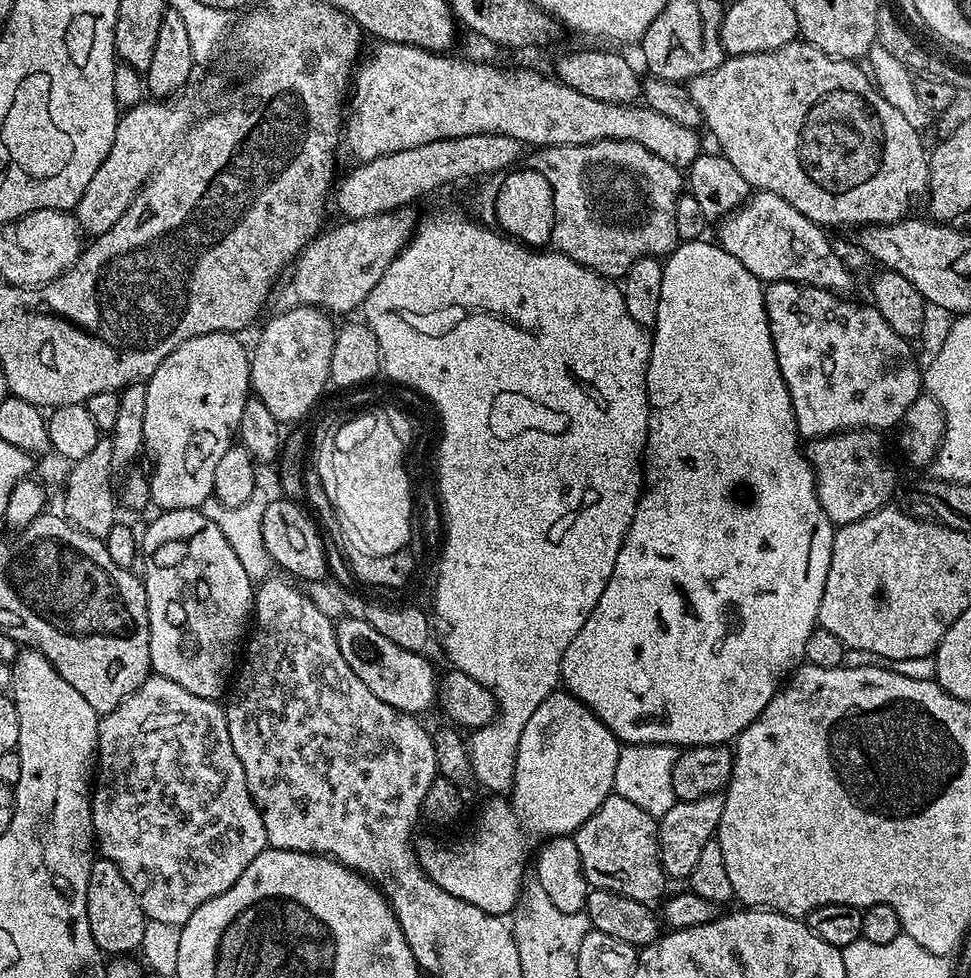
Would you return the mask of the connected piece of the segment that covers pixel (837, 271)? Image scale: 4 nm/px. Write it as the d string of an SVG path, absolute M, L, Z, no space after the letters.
M757 191L749 195L745 204L719 221L718 243L725 248L750 274L762 282L789 280L795 284L809 284L825 288L828 292L847 293L852 276L844 260L832 249L829 233L821 225L806 218L790 202L778 198L778 194Z

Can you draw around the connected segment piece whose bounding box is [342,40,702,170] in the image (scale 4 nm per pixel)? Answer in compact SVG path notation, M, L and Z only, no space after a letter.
M389 40L373 45L372 53L369 56L367 53L355 69L350 85L350 103L346 108L346 123L342 128L343 147L352 151L353 161L356 162L373 160L375 156L394 154L398 150L410 150L414 146L426 146L435 140L483 132L501 132L531 146L629 140L646 146L646 150L658 154L658 158L681 170L688 169L702 151L701 133L697 129L682 126L674 122L674 118L668 118L666 114L639 103L598 102L594 98L586 98L586 94L578 94L578 90L551 75L543 76L540 72L530 72L524 68L508 70L495 68L492 62L473 62L468 58L454 60L450 54L428 52L413 44L395 44Z

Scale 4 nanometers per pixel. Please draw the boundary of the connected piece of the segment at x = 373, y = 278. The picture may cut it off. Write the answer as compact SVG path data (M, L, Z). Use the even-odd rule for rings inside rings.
M408 210L383 212L370 218L344 220L337 228L330 228L321 231L315 240L311 240L291 265L290 271L283 281L283 284L285 283L283 304L285 309L323 308L329 314L352 312L355 308L357 311L370 294L370 290L374 290L374 286L378 286L378 282L382 278L382 274L386 274L390 262L394 262L396 255L408 245L414 235L414 223L412 224L412 216Z

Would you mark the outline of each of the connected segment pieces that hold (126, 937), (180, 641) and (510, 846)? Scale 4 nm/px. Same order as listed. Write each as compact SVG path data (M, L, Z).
M103 858L93 859L90 886L86 886L86 914L90 922L90 934L94 934L94 942L101 952L115 958L139 949L146 917L142 906L138 906L134 890L130 890L126 878L122 878L122 870L118 870L114 862Z
M169 508L156 515L160 516L149 522L144 536L142 532L142 579L148 603L152 672L170 678L170 682L178 682L182 690L190 690L190 694L198 694L198 698L219 701L229 691L238 653L250 628L254 582L246 570L242 570L242 562L238 562L234 550L230 550L230 542L226 542L222 530L206 518L203 510Z
M567 690L551 692L534 710L516 751L516 769L510 789L512 804L500 800L493 808L488 808L480 816L480 828L472 832L465 840L456 840L453 844L439 844L436 840L415 841L416 857L422 870L446 894L460 896L466 902L486 910L492 916L507 917L517 905L521 887L526 880L524 867L529 867L528 851L535 849L541 842L553 836L574 834L595 814L602 802L614 792L614 766L618 766L618 754L621 743L615 734L587 708L584 703Z

